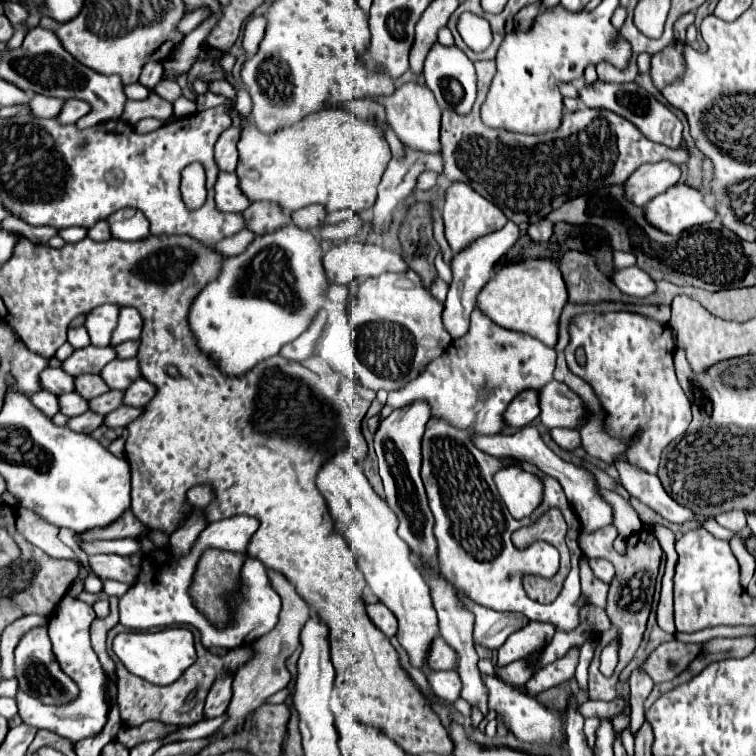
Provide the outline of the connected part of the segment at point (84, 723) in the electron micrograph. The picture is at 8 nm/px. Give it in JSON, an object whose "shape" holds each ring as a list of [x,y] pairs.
{"shape":[[[64,596],[64,600],[58,604],[56,612],[50,618],[48,634],[52,640],[52,650],[56,654],[56,660],[60,668],[80,684],[80,700],[74,700],[72,704],[56,708],[56,718],[46,718],[46,720],[36,720],[36,712],[18,712],[22,722],[28,726],[36,728],[48,728],[50,732],[56,732],[58,736],[64,736],[68,740],[82,740],[88,736],[96,736],[108,720],[110,712],[110,702],[108,702],[108,676],[102,670],[102,664],[90,644],[90,626],[94,622],[96,614],[90,604],[74,598],[74,596]]]}

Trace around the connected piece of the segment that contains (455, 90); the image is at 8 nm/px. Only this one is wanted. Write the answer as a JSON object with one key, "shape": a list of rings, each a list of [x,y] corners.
{"shape":[[[434,42],[424,62],[424,78],[442,110],[452,108],[458,114],[470,112],[476,100],[476,70],[474,70],[474,62],[460,48],[442,46],[440,42]]]}

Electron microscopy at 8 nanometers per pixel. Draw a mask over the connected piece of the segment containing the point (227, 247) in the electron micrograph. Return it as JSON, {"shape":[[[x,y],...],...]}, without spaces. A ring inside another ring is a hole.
{"shape":[[[244,230],[238,232],[238,236],[230,236],[228,240],[220,240],[220,244],[216,244],[214,248],[224,254],[224,256],[238,256],[242,254],[254,240],[258,238],[258,234],[254,234],[252,230]]]}

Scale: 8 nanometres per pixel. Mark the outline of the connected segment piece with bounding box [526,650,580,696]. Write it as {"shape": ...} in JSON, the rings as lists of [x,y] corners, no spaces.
{"shape":[[[568,650],[568,654],[564,658],[556,660],[556,664],[550,664],[548,668],[538,670],[526,682],[526,690],[536,696],[542,690],[548,690],[552,686],[558,686],[558,684],[566,682],[568,678],[574,676],[574,668],[578,666],[578,658],[580,658],[580,652],[578,650]]]}

